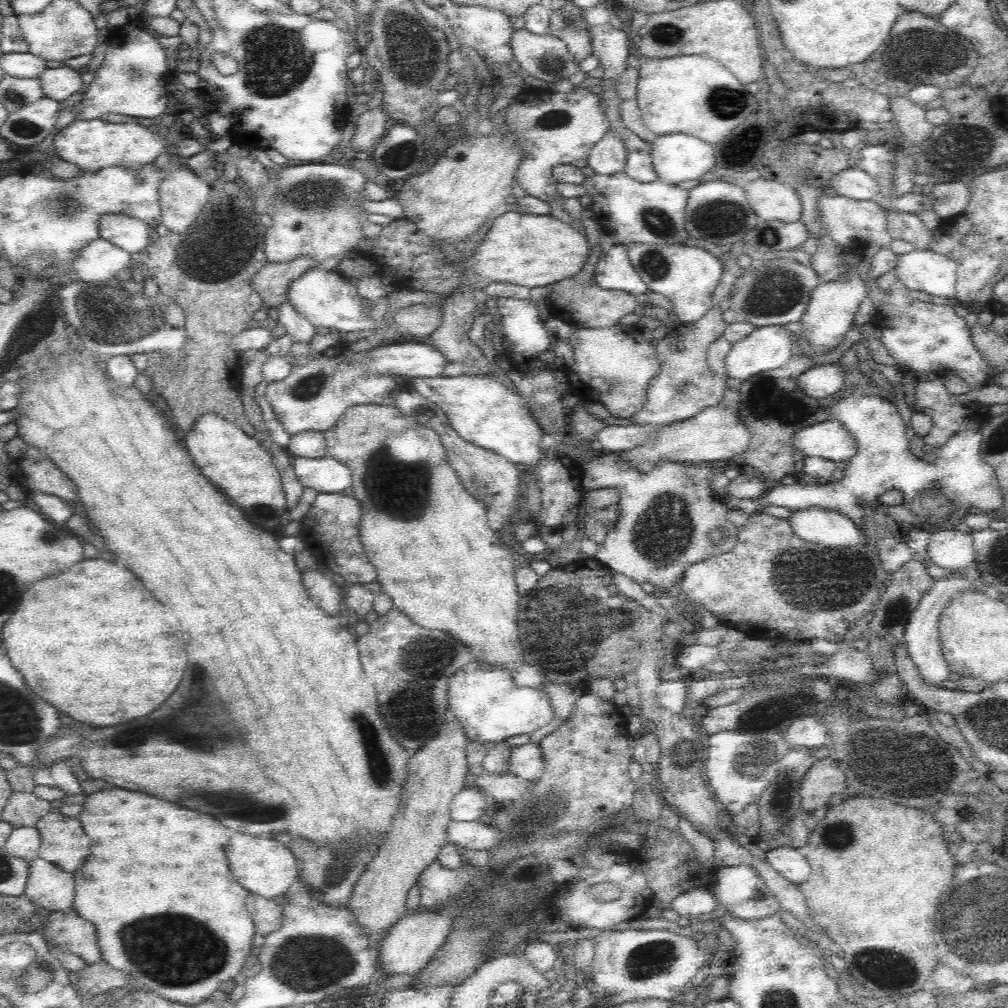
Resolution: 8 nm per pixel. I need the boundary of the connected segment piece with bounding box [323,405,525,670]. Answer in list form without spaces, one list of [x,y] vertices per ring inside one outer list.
[[[354,405],[344,411],[338,418],[338,422],[332,428],[325,430],[324,438],[328,457],[340,460],[350,468],[352,472],[352,489],[354,498],[362,505],[362,524],[360,524],[360,542],[365,547],[365,555],[369,562],[375,566],[377,581],[381,584],[382,593],[387,594],[394,601],[394,607],[410,617],[410,620],[428,630],[441,630],[458,639],[466,648],[470,649],[472,656],[480,661],[482,665],[492,668],[508,668],[514,670],[524,662],[524,652],[520,648],[520,635],[518,628],[518,607],[521,599],[517,592],[512,550],[504,549],[499,542],[499,533],[488,527],[486,507],[478,499],[473,498],[465,489],[455,471],[450,467],[446,455],[446,449],[442,445],[436,431],[421,425],[416,419],[402,414],[394,405]]]

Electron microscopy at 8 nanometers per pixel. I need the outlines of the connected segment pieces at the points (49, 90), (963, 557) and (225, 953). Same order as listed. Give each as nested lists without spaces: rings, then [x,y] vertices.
[[[68,66],[46,67],[38,79],[44,96],[59,103],[69,101],[66,98],[77,98],[88,81],[88,78],[80,74],[78,69],[68,68]]]
[[[938,530],[929,534],[927,548],[929,559],[934,564],[952,573],[960,572],[975,564],[973,539],[967,530]]]
[[[122,788],[90,794],[82,804],[80,822],[96,846],[92,846],[84,866],[73,873],[76,884],[72,907],[94,925],[103,961],[130,976],[128,988],[134,984],[172,1002],[198,1004],[210,998],[220,982],[240,974],[256,932],[246,908],[250,892],[238,886],[228,870],[224,846],[234,834],[230,828],[208,814]]]

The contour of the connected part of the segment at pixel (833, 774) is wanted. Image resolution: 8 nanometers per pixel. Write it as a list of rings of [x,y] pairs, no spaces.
[[[828,757],[818,759],[808,768],[808,772],[806,772],[804,778],[802,778],[802,784],[800,784],[801,808],[820,813],[829,805],[828,801],[834,794],[845,795],[847,790],[849,790],[849,788],[846,784],[846,777],[842,774],[840,765],[834,762],[834,759]]]

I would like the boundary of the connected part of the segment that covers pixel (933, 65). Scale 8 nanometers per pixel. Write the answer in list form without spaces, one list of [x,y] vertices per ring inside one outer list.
[[[904,11],[890,30],[888,39],[878,48],[873,57],[865,62],[854,63],[849,69],[860,85],[886,96],[906,95],[918,84],[930,84],[941,89],[968,85],[968,76],[972,74],[978,52],[966,38],[944,27],[939,19],[928,18],[926,14]]]

